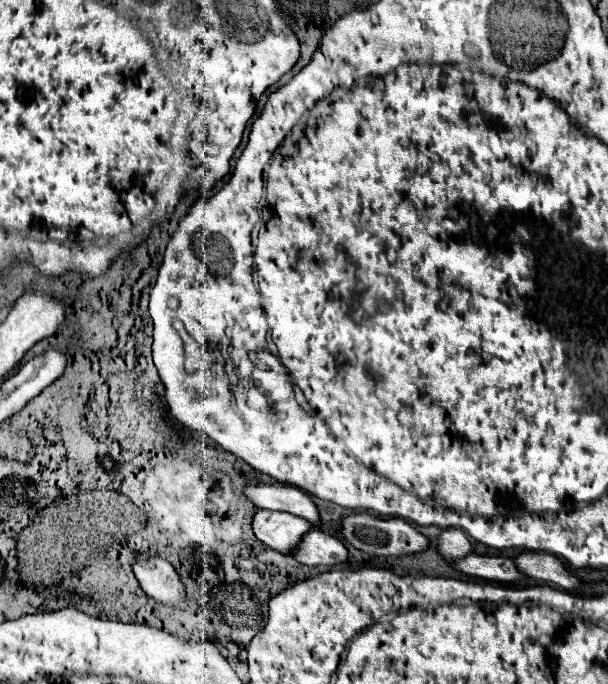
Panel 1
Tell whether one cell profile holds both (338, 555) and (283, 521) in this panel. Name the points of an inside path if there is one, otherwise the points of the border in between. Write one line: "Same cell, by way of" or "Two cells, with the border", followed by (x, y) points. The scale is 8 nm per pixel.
Two cells, with the border (292, 554), (295, 553), (297, 548), (300, 548), (303, 536), (306, 536), (312, 527)

